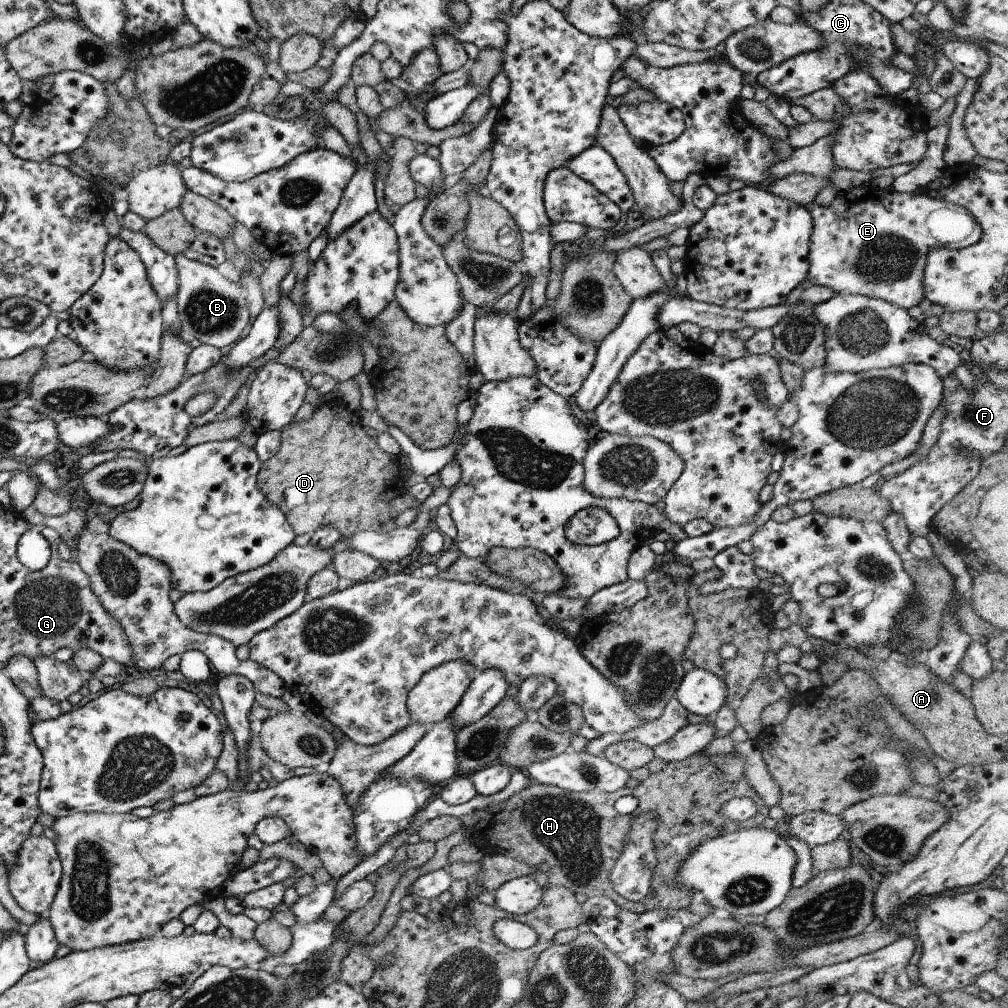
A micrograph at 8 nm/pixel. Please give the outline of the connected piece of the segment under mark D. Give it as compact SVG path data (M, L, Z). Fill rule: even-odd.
M334 400L322 402L322 404L316 407L309 420L305 420L305 422L292 422L284 426L283 430L280 431L279 450L277 450L269 460L261 463L261 468L258 470L255 480L255 482L257 482L257 488L261 490L261 494L263 494L267 500L271 500L273 506L277 506L277 508L281 510L295 536L305 533L310 534L315 532L317 528L321 528L321 526L331 526L331 528L335 528L335 530L339 532L340 538L351 538L354 532L361 529L363 529L363 532L365 532L365 530L383 532L390 531L396 527L395 524L393 524L395 514L393 514L389 502L397 498L397 496L401 496L403 492L402 488L405 482L403 482L400 476L399 463L395 457L384 452L377 446L375 438L368 436L359 422L360 418L358 413L351 412L345 404Z

